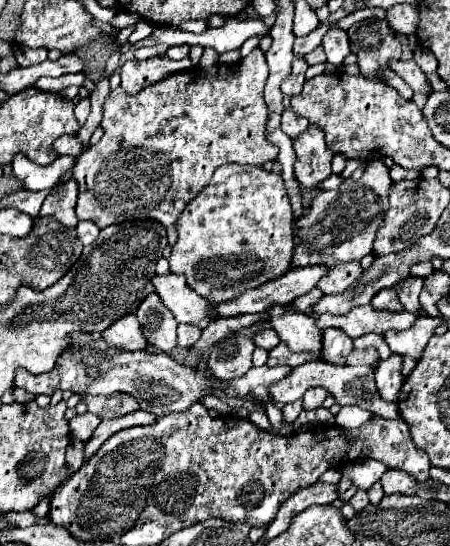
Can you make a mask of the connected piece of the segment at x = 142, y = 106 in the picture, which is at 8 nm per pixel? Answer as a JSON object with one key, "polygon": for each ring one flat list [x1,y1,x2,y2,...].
{"polygon":[[254,48,244,60,236,62,236,64,218,64,210,70,184,70,184,72,176,72,170,74,166,78,162,78,162,82,150,84,146,88,142,88,138,94,126,94,122,90,122,86,118,86,116,90,110,92,110,96,104,102,104,116,100,126,104,128,104,136,100,138,100,142,92,148,88,148,82,156,78,156,76,166,74,166,74,178,78,182,80,194,78,194,78,204,76,204,76,216,78,220,90,220,100,228,106,228,110,224,118,224,118,222,128,222,128,220,156,220,162,226,172,226,178,216,182,214,182,210,186,208,186,204,196,198,196,194,200,194,206,184,210,182,214,170,222,164,252,164,252,166,262,166,266,162,274,162,278,156,278,148,270,146,270,142,266,142,266,122,268,122,268,110,266,110,266,102,262,98,264,92,264,84,268,80,268,66,266,66,266,58,264,52,260,48]]}

